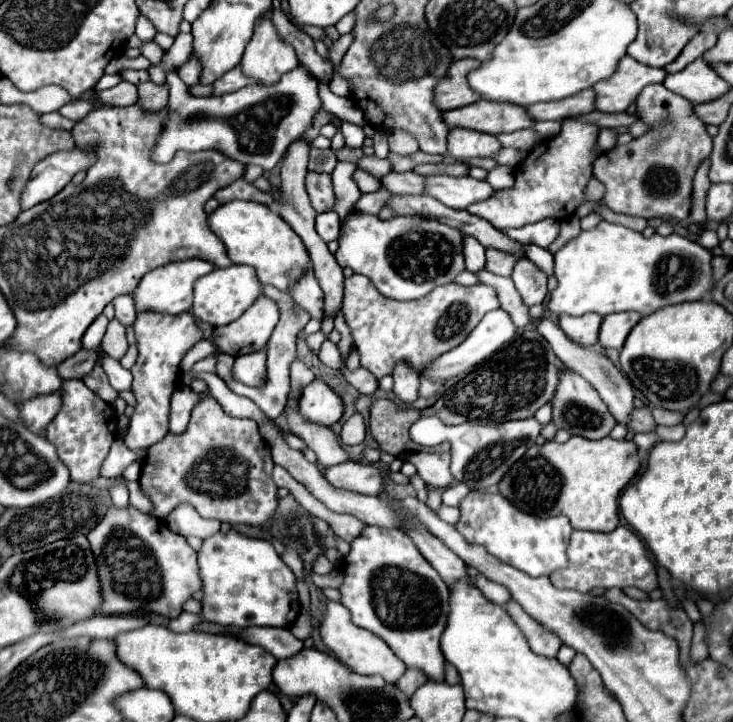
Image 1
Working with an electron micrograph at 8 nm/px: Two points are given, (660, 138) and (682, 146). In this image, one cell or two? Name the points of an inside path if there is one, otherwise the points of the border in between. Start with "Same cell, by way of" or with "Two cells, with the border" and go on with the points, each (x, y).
Same cell, by way of (670, 145)

